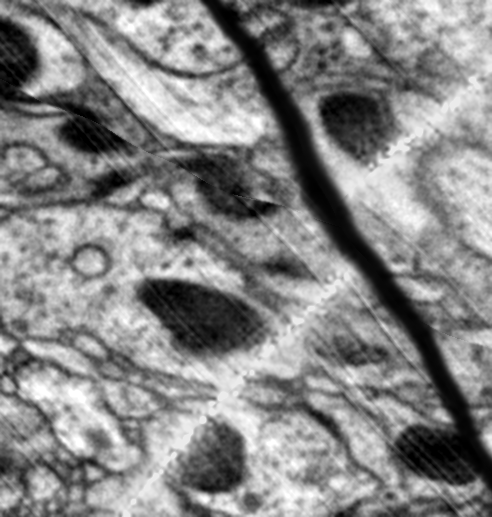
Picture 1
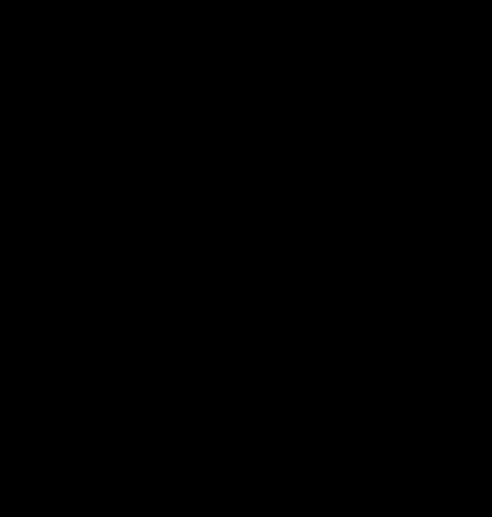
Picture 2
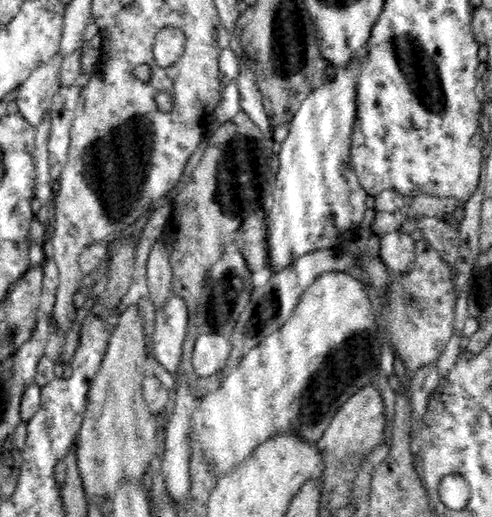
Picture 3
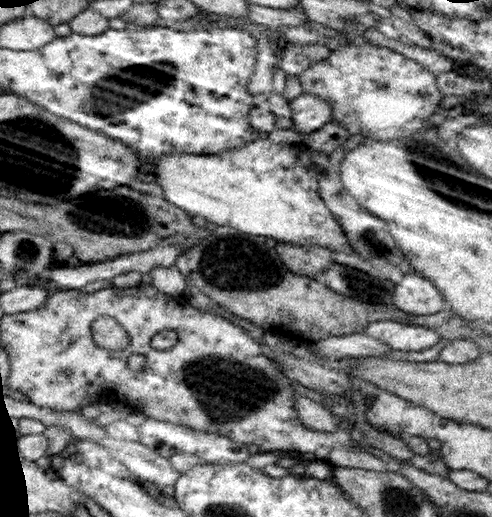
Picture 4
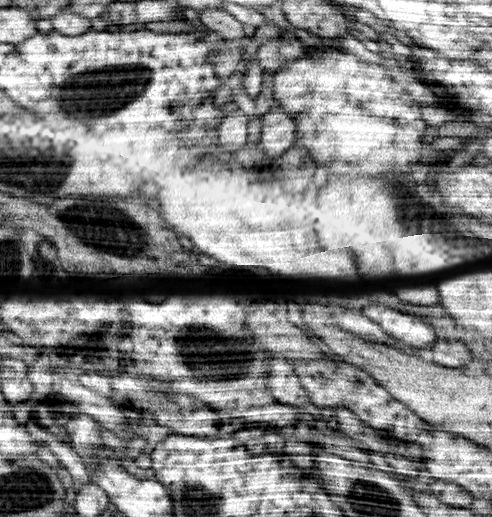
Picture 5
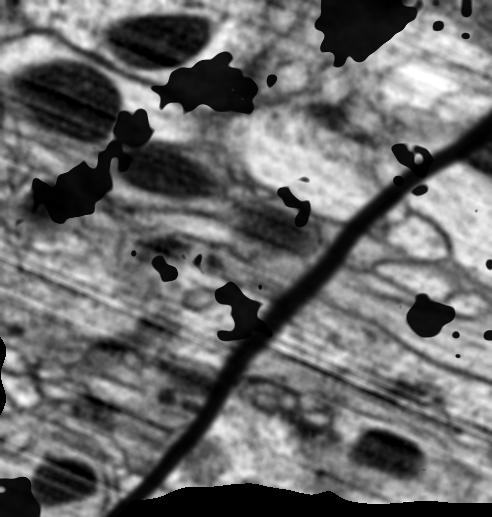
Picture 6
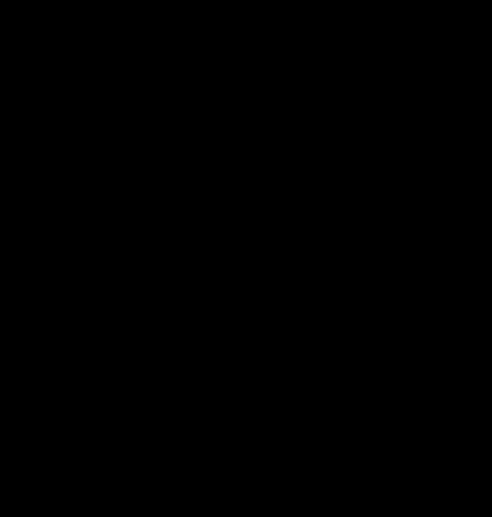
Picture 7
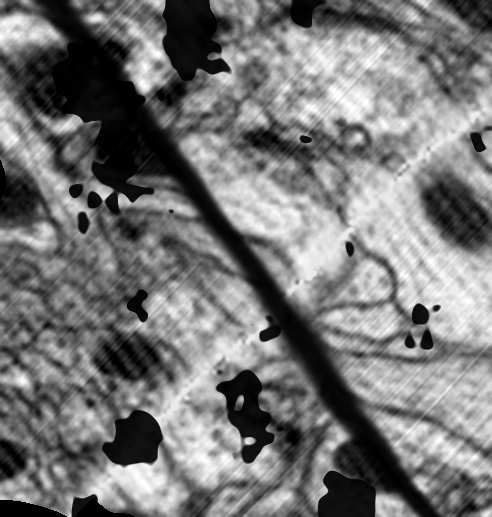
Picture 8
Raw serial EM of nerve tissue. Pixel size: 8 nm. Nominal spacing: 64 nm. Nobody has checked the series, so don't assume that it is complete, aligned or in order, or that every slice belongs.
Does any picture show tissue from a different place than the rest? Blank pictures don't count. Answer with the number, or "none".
none

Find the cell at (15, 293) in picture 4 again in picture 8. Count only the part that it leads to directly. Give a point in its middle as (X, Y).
(42, 237)

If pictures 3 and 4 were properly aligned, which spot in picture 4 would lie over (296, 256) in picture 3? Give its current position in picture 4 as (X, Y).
(319, 210)

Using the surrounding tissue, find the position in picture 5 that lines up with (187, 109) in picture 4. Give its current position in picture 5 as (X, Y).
(163, 115)

